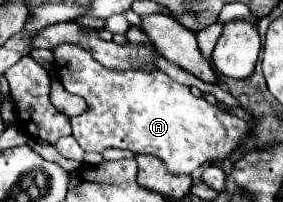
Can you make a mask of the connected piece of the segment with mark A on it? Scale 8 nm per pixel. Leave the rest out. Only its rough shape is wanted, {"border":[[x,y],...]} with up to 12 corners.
{"border":[[53,55],[85,151],[117,147],[191,173],[225,161],[251,123],[159,69]]}

